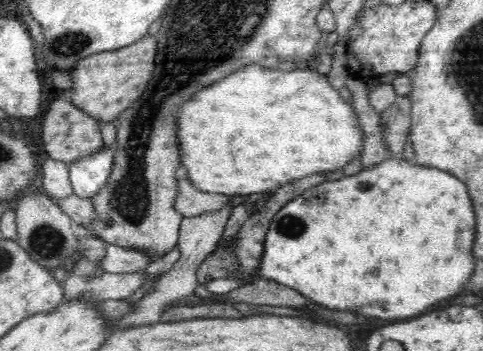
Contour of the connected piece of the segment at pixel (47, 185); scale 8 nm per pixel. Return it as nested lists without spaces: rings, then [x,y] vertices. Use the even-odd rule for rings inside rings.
[[[47,157],[42,164],[38,186],[49,198],[58,203],[74,193],[69,176],[69,165]]]

